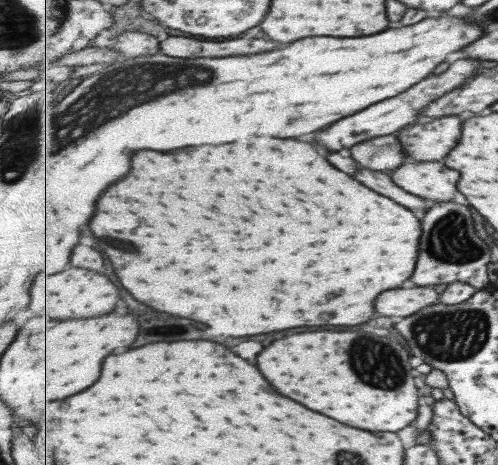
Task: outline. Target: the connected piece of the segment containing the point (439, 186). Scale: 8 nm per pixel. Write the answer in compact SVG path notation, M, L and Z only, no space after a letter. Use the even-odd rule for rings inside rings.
M409 161L393 172L392 179L407 192L429 199L433 204L455 198L461 172L447 168L443 162Z

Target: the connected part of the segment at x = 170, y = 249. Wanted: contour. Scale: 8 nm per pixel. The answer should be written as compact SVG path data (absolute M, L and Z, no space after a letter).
M277 140L277 146L237 142L215 148L185 148L179 152L137 152L131 176L113 184L109 192L103 194L103 200L99 200L91 228L101 240L101 248L111 256L121 282L139 302L173 316L203 322L219 330L223 336L255 336L299 326L365 324L377 314L375 300L379 294L385 290L401 288L415 274L423 236L422 220L411 209L373 192L359 180L337 170L325 156L315 150L313 144L299 140Z

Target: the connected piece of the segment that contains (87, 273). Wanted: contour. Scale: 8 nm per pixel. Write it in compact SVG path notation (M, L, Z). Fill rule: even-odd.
M70 266L66 271L54 275L36 275L29 288L29 310L35 318L53 318L53 320L81 320L81 318L99 318L115 310L121 300L117 284L107 276L97 272Z

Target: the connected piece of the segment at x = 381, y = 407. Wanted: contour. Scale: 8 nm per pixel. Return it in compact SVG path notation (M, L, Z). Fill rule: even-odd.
M305 332L295 334L267 346L259 356L259 368L271 384L285 396L307 404L315 412L323 412L353 428L367 428L369 432L399 432L413 425L422 401L420 390L415 386L416 371L411 366L410 350L392 336L369 336L367 332Z

